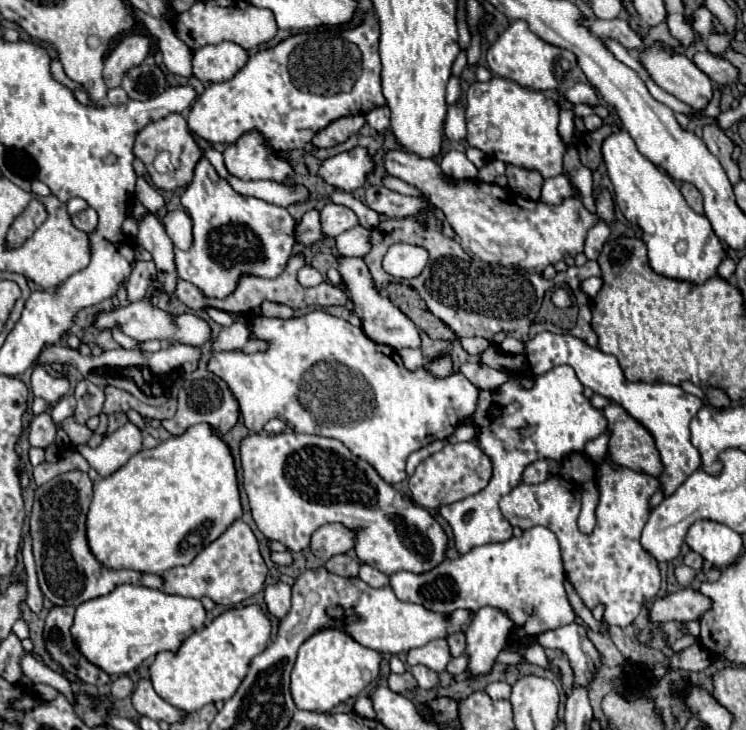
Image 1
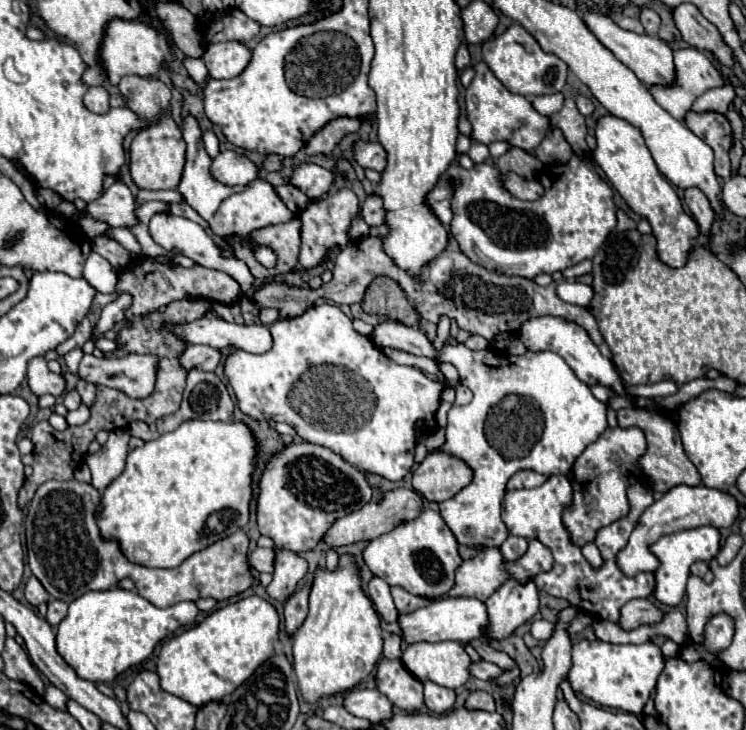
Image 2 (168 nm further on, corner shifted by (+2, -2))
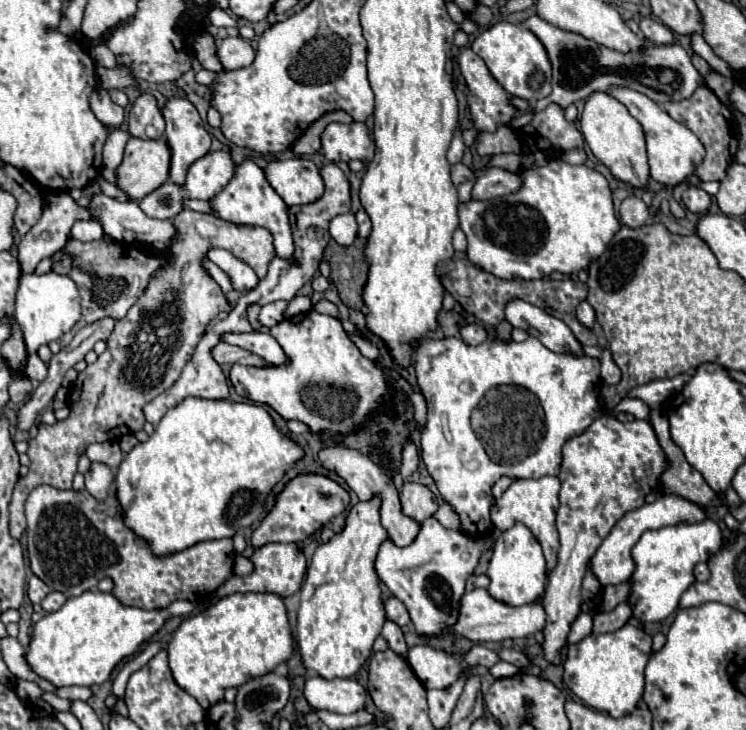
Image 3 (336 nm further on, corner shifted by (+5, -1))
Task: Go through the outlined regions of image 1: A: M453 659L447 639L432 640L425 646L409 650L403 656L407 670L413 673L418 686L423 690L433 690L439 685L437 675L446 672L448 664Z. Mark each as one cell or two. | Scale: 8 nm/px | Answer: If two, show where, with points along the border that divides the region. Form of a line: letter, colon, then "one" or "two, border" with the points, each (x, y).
A: two, border (408, 669), (411, 666), (422, 664), (437, 674)

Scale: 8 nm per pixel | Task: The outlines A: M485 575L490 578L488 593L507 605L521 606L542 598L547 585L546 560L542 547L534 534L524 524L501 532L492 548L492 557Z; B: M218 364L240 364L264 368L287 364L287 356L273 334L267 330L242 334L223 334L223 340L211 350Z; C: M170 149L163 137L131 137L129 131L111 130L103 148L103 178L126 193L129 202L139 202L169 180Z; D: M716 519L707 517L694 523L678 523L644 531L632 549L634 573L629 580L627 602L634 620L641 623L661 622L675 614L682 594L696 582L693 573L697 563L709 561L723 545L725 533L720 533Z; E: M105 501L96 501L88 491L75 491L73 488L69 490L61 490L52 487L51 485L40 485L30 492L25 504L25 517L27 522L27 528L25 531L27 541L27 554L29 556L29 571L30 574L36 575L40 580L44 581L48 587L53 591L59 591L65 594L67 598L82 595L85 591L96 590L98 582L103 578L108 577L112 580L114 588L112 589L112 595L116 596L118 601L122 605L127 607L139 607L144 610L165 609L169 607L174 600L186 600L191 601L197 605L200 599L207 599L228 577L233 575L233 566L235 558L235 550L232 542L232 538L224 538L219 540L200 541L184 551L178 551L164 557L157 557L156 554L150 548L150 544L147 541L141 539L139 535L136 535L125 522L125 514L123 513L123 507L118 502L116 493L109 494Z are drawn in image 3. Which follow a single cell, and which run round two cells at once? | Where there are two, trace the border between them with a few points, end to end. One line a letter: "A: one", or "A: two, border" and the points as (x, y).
A: one
B: two, border (223, 340), (258, 354), (271, 365)
C: two, border (130, 136), (126, 141), (121, 162), (114, 171), (116, 183)
D: one
E: one

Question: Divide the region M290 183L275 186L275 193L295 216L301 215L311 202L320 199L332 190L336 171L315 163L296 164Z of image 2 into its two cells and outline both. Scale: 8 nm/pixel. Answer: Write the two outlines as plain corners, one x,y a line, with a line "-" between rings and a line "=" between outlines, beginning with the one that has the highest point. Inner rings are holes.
315,163
296,164
292,172
290,184
294,184
314,200
331,192
337,174
336,171
328,170
=
281,184
280,186
275,186
274,189
281,202
284,202
288,210
293,212
295,216
301,215
301,211
315,201
306,196
304,192
301,192
294,184

